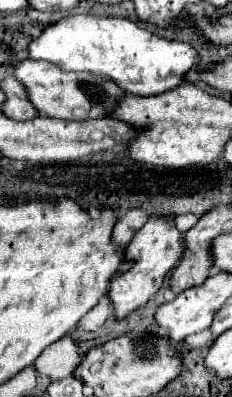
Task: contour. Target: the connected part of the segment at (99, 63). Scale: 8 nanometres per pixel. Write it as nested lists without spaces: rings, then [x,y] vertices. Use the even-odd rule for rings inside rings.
[[[69,16],[53,26],[47,26],[43,34],[31,42],[29,56],[33,60],[55,62],[59,68],[71,72],[99,72],[111,76],[125,92],[137,96],[155,96],[173,90],[185,82],[185,74],[197,70],[199,52],[179,40],[161,38],[149,30],[139,28],[127,18],[107,16]]]

